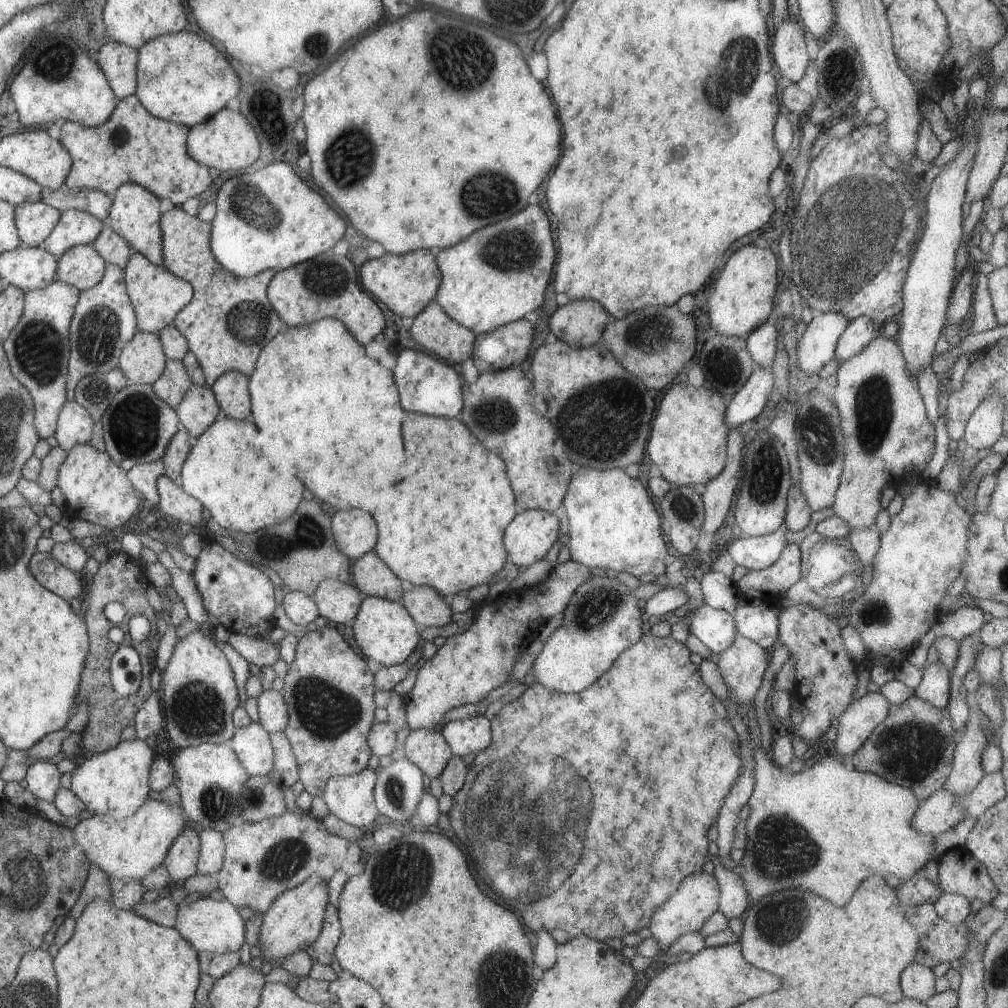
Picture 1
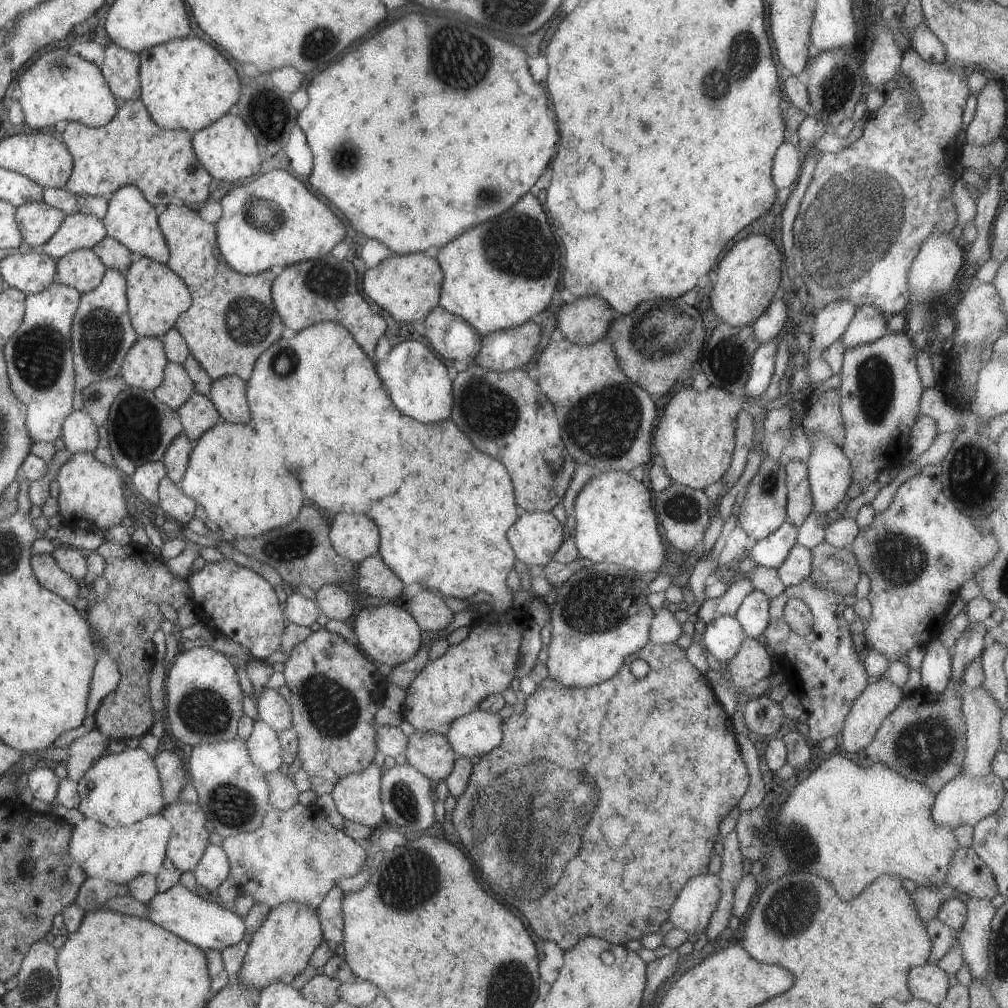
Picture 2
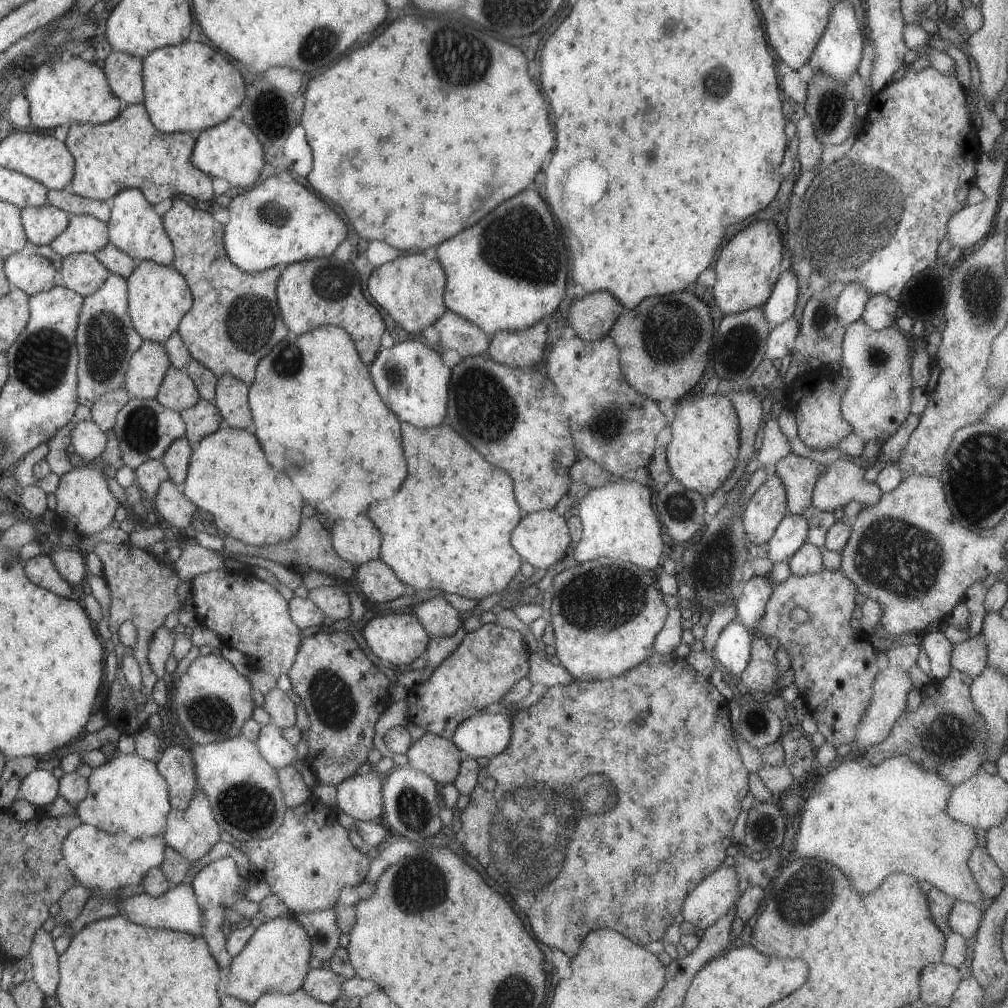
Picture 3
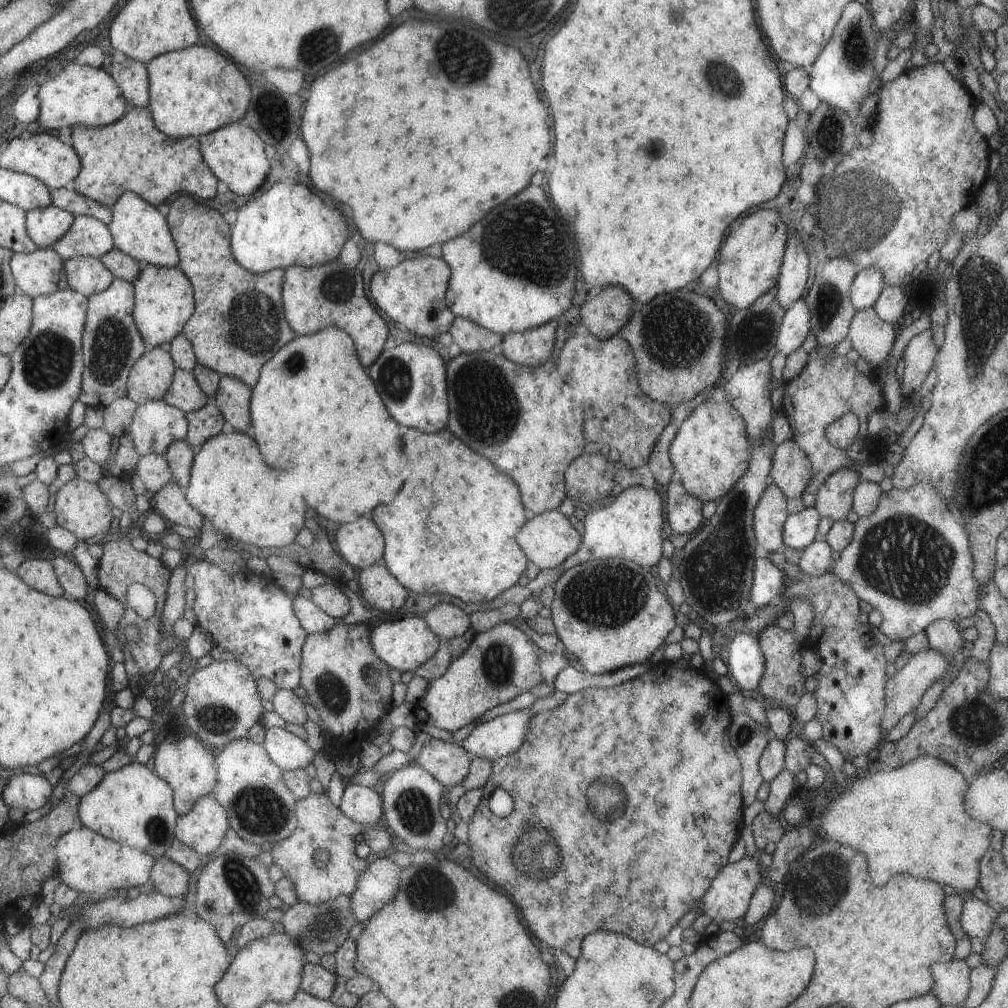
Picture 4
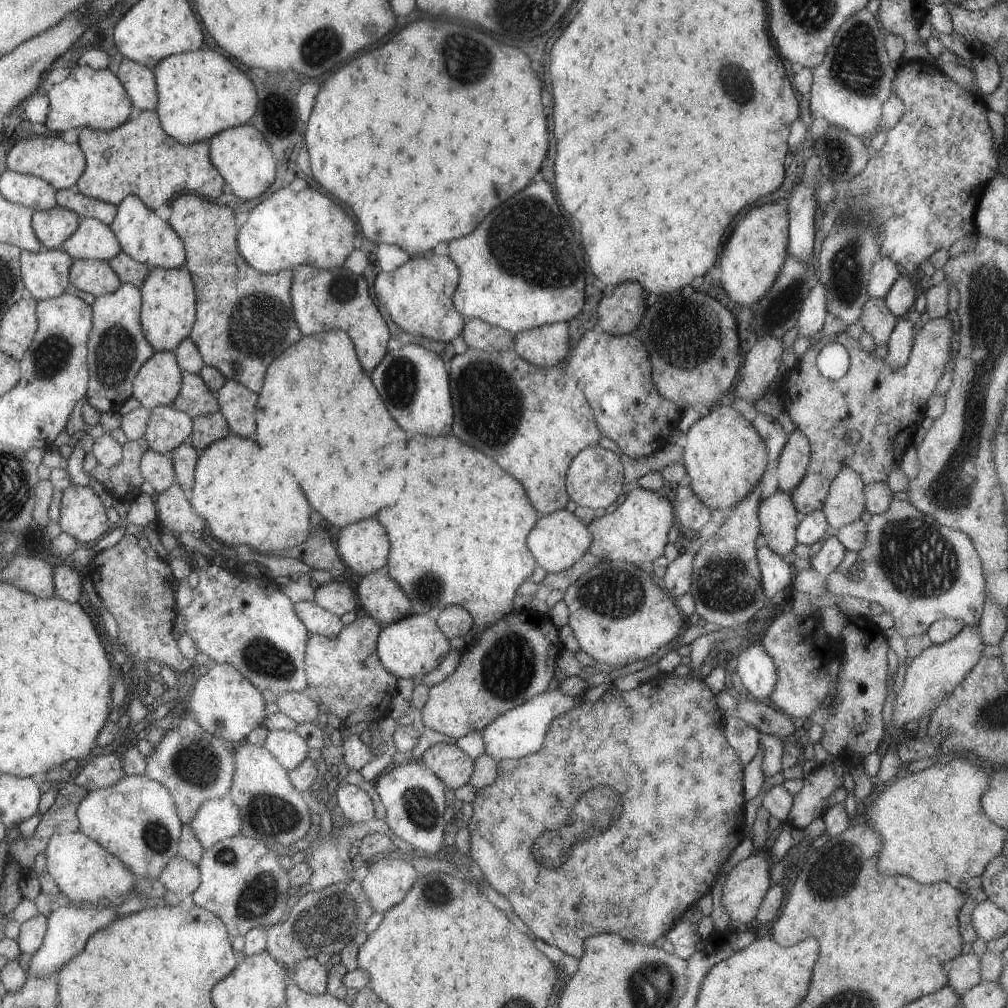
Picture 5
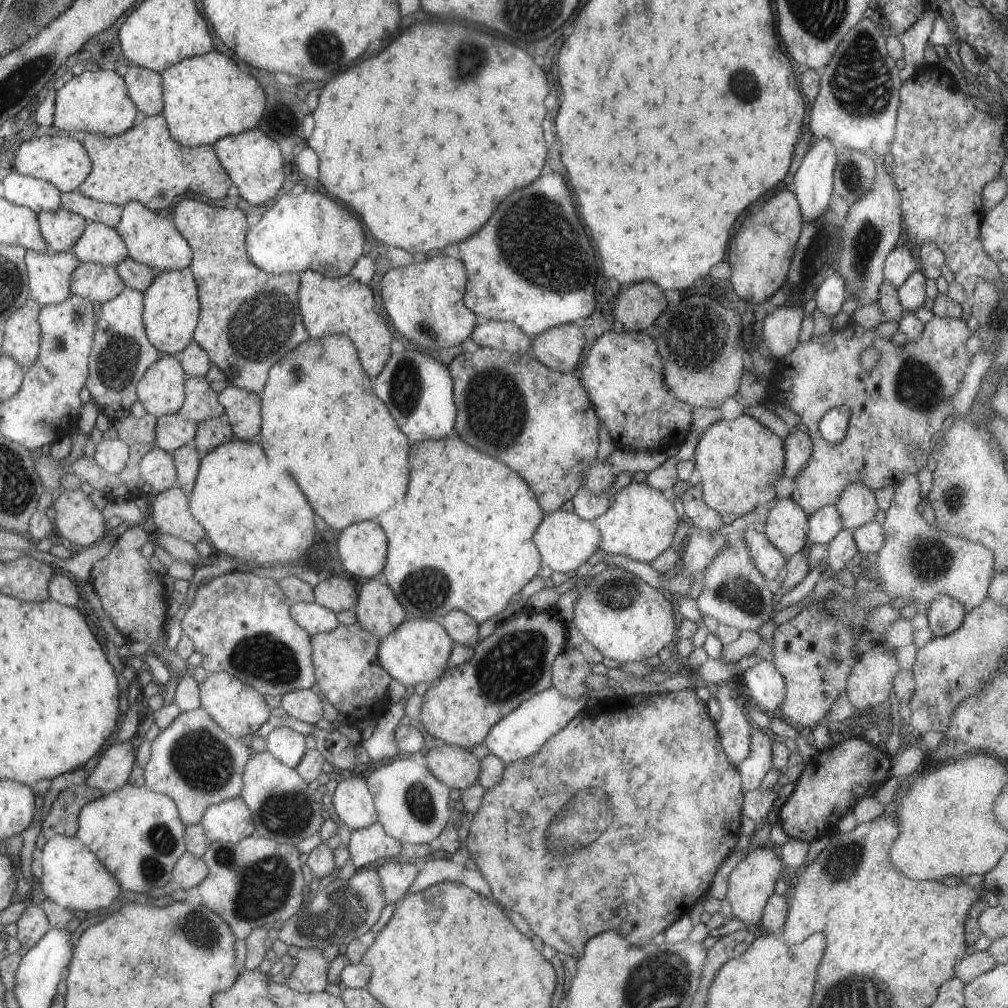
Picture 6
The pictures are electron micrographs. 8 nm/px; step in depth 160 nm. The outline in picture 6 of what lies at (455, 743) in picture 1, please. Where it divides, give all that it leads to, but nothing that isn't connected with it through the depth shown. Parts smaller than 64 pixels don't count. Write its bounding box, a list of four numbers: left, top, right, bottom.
[483,686,586,765]

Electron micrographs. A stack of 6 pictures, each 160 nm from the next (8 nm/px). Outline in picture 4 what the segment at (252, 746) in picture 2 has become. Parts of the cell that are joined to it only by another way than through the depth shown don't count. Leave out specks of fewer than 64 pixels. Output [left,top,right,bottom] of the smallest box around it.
[263,728,316,772]

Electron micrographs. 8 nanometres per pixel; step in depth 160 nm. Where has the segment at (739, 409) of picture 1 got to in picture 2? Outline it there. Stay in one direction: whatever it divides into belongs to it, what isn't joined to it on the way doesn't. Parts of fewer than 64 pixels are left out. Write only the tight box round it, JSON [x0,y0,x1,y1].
[744,337,780,397]

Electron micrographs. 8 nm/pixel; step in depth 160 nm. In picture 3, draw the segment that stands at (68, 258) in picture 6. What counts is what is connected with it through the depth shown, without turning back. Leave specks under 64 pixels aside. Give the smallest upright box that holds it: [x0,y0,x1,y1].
[4,253,58,296]

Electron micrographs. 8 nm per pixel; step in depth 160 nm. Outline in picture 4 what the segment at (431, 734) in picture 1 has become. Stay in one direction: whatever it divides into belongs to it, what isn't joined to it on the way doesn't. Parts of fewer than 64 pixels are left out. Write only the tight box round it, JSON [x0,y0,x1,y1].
[412,738,469,788]

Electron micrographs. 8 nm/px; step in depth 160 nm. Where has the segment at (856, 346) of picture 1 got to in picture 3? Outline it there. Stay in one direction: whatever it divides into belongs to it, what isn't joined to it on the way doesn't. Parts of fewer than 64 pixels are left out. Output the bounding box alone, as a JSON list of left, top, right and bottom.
[859,294,899,331]

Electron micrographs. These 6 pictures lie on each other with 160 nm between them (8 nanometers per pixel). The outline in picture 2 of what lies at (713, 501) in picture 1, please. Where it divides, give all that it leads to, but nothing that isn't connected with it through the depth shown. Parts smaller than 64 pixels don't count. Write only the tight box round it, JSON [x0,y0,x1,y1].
[721,410,753,488]

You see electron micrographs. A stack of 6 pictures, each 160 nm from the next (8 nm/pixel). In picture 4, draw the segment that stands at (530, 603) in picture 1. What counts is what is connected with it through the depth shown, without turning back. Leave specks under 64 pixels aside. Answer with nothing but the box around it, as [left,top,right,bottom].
[415,621,541,733]

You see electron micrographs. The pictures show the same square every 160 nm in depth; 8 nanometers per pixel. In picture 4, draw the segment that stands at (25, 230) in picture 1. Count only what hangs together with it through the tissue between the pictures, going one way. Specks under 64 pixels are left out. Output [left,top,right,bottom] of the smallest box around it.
[24,206,74,248]

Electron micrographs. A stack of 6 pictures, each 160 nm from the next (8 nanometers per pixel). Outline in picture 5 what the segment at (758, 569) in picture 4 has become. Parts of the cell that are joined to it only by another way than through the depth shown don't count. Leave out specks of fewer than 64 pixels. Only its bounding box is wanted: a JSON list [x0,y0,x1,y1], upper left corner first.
[756,547,791,599]

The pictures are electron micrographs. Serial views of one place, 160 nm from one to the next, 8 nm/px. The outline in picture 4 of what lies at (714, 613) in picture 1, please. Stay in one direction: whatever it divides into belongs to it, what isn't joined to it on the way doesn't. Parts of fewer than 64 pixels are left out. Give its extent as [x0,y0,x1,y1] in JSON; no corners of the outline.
[723,634,764,695]

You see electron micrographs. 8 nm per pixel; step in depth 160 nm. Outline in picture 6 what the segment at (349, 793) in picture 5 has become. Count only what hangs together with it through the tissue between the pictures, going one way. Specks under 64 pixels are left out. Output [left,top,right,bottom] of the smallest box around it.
[331,772,377,831]

